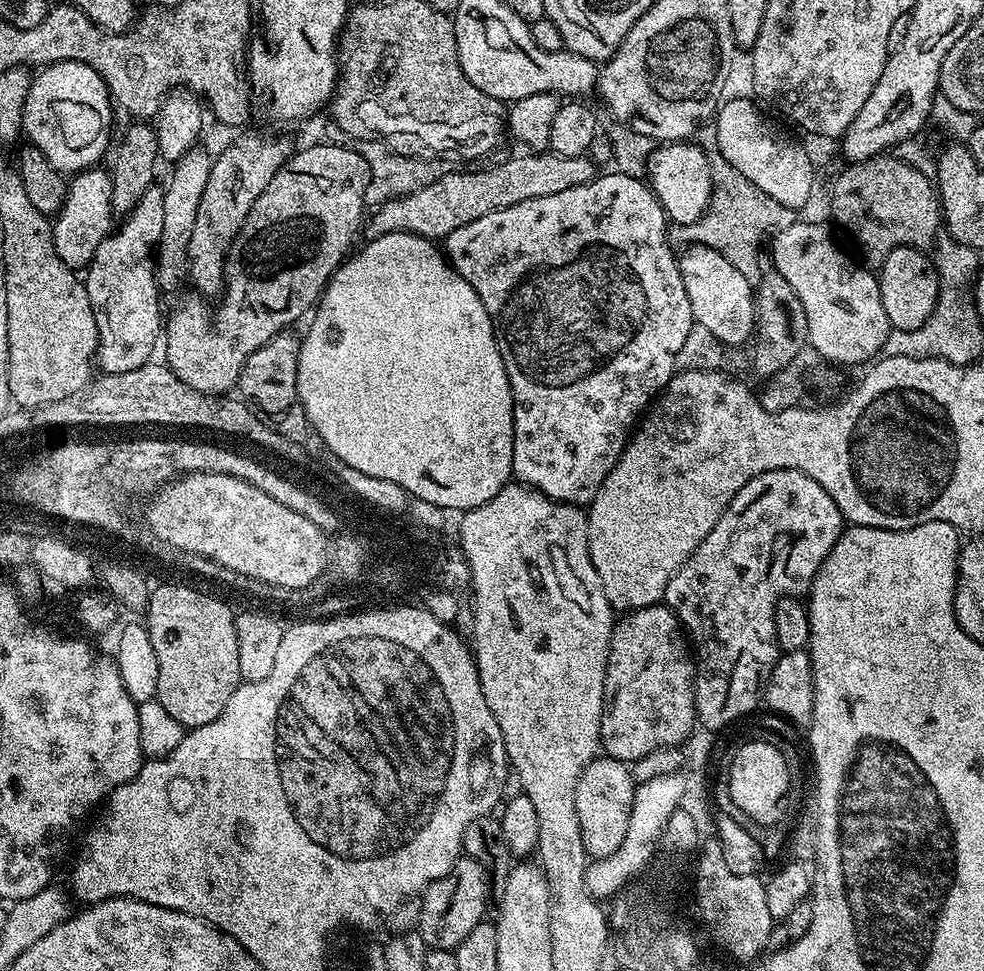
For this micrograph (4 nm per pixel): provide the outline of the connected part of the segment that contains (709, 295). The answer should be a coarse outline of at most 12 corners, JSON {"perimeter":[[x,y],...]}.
{"perimeter":[[689,243],[678,263],[693,321],[725,346],[756,331],[750,276]]}

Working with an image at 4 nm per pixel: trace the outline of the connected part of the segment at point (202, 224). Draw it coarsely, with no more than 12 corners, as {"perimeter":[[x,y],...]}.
{"perimeter":[[238,137],[213,159],[188,251],[199,295],[224,263],[258,194],[294,147]]}

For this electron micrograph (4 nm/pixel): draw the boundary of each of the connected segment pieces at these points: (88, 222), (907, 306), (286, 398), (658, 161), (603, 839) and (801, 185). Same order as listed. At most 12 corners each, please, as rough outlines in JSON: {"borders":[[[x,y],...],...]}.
{"borders":[[[71,177],[52,220],[54,250],[87,269],[114,228],[112,177]],[[918,248],[880,261],[882,310],[918,330],[938,302],[936,265]],[[278,333],[242,366],[238,396],[293,442],[310,425],[298,398],[301,337]],[[664,142],[646,180],[672,224],[711,202],[709,153]],[[597,755],[576,791],[582,846],[605,860],[622,846],[636,781]],[[725,99],[717,153],[785,211],[809,202],[801,139]]]}

